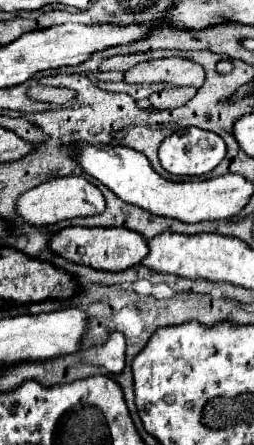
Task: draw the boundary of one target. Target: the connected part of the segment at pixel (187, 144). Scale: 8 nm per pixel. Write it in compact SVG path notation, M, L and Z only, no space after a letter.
M186 127L166 137L158 153L160 163L168 173L180 177L200 177L210 173L224 159L226 145L212 131Z

